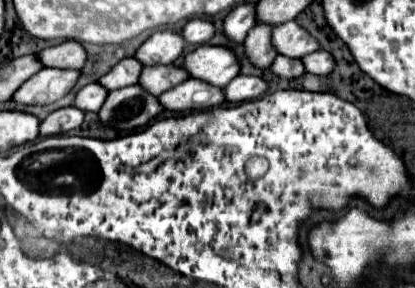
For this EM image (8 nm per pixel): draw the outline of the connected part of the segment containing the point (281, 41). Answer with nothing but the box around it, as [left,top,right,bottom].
[271,21,319,59]

